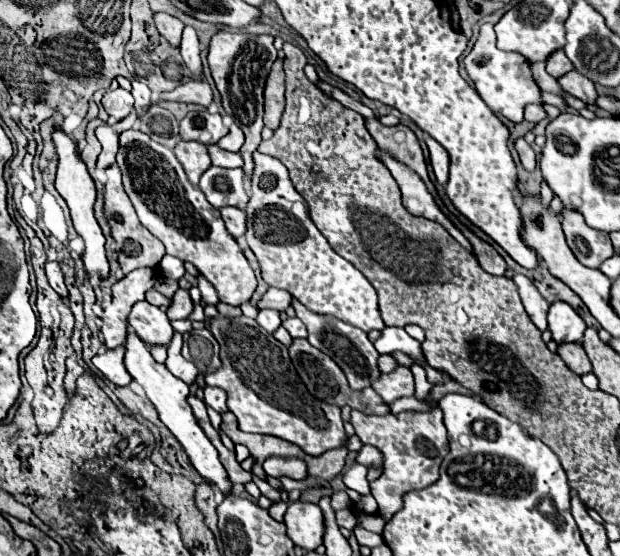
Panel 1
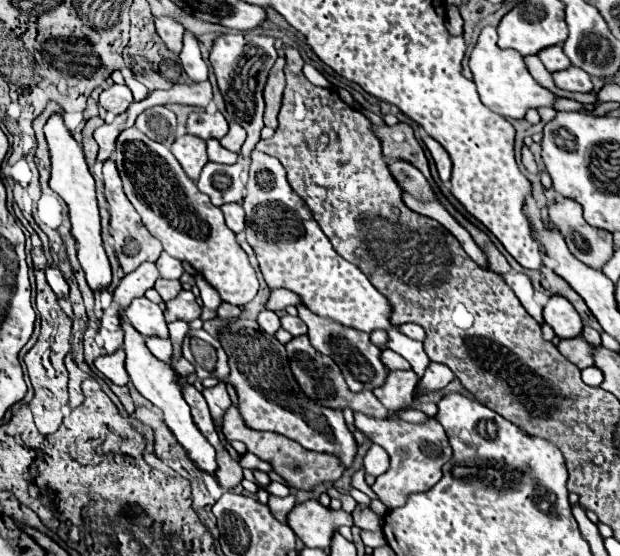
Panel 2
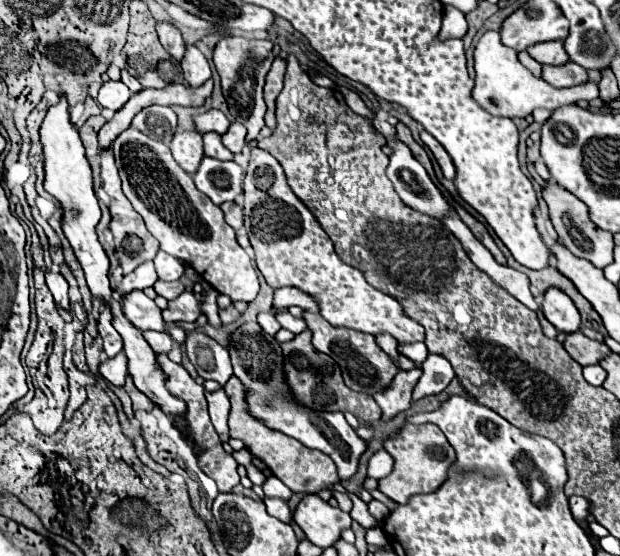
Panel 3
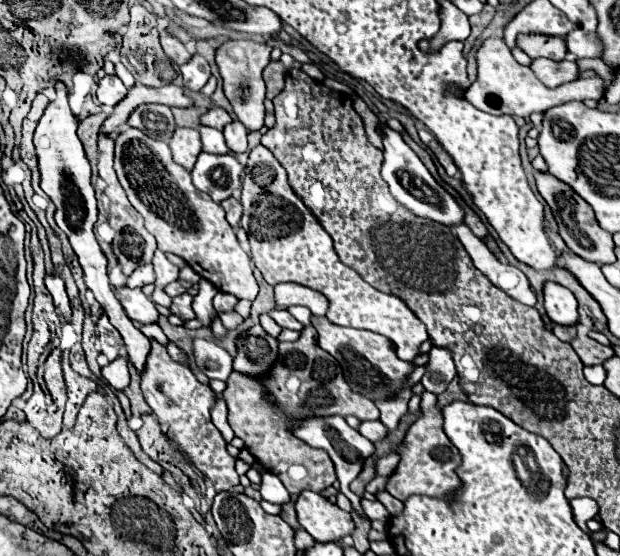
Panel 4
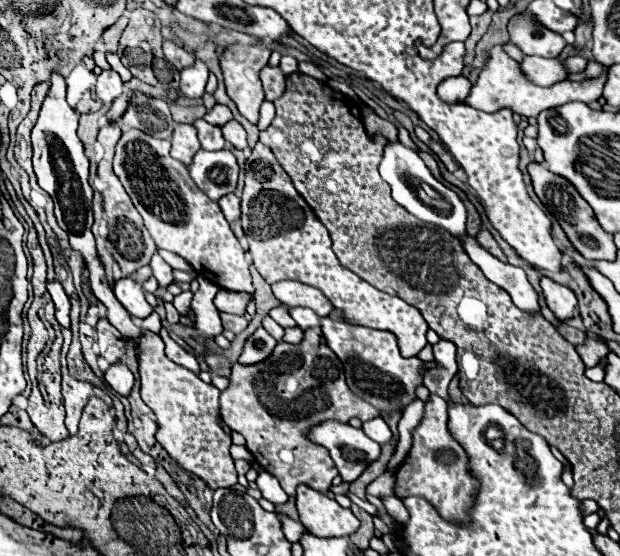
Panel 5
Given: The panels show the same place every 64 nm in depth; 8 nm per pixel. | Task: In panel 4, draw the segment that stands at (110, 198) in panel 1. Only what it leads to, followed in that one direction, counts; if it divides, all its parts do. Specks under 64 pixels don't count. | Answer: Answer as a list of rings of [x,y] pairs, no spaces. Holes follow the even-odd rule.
[[[100,134],[100,142],[98,142],[98,152],[100,152],[100,160],[98,160],[98,170],[100,170],[100,178],[108,184],[106,186],[106,194],[110,196],[110,226],[114,228],[116,232],[116,238],[112,242],[114,246],[114,254],[122,266],[122,272],[126,276],[130,276],[138,266],[142,264],[148,264],[156,252],[156,240],[154,236],[144,228],[144,220],[142,216],[132,208],[132,204],[128,202],[118,178],[116,178],[116,172],[114,172],[114,166],[112,166],[112,158],[114,158],[114,140],[110,136],[104,136]]]

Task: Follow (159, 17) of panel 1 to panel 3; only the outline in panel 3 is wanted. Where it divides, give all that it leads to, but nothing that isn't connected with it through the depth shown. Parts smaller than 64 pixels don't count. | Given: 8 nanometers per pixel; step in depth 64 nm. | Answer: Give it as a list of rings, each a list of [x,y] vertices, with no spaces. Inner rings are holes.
[[[156,22],[156,32],[158,32],[162,46],[172,54],[172,58],[182,60],[186,46],[184,46],[180,30],[172,22]]]

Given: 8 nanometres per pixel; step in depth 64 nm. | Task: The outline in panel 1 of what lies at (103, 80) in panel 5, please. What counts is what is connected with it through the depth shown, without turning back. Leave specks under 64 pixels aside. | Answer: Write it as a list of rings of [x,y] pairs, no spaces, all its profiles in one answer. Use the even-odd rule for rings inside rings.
[[[124,88],[108,90],[102,98],[102,106],[104,106],[106,114],[118,122],[118,120],[124,120],[134,110],[134,98]]]

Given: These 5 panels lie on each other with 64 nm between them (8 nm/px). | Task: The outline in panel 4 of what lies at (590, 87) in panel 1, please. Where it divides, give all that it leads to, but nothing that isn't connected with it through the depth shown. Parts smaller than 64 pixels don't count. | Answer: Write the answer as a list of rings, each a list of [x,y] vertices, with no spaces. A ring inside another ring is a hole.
[[[538,58],[532,62],[532,72],[548,86],[548,88],[556,88],[560,84],[572,82],[580,76],[580,68],[576,62],[572,60],[562,60],[562,62],[554,62],[554,60],[546,60],[546,58]]]

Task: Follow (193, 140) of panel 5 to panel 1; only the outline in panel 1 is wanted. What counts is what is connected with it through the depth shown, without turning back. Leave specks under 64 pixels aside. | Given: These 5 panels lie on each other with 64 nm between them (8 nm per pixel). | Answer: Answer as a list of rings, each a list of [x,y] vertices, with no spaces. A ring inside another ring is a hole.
[[[180,140],[178,146],[174,148],[174,152],[176,152],[176,158],[180,160],[180,164],[184,166],[190,182],[194,186],[198,186],[198,180],[200,180],[202,172],[206,172],[210,168],[208,148],[204,144],[198,144],[198,142]]]

